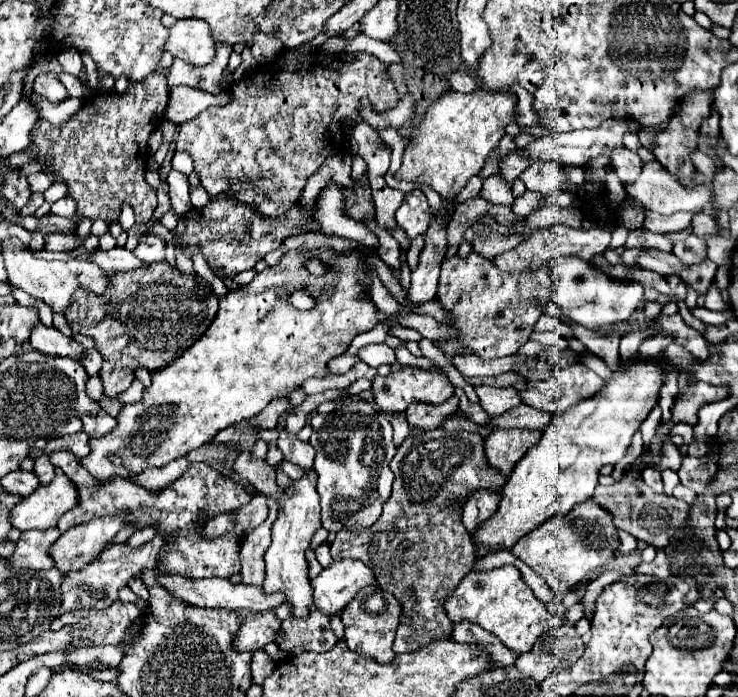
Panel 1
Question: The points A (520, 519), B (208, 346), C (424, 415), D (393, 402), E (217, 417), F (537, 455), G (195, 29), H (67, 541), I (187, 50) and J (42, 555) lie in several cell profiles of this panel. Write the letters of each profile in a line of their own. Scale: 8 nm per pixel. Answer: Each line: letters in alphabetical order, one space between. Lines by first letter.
A F
B E
C
D
G I
H
J

